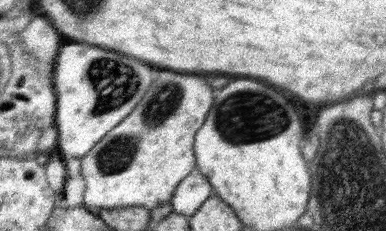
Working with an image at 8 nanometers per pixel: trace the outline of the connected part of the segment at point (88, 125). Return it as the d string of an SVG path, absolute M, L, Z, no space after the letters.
M68 43L57 54L56 67L51 74L56 98L56 146L68 161L74 156L81 158L86 155L136 107L156 77L156 71L138 59L88 43Z

